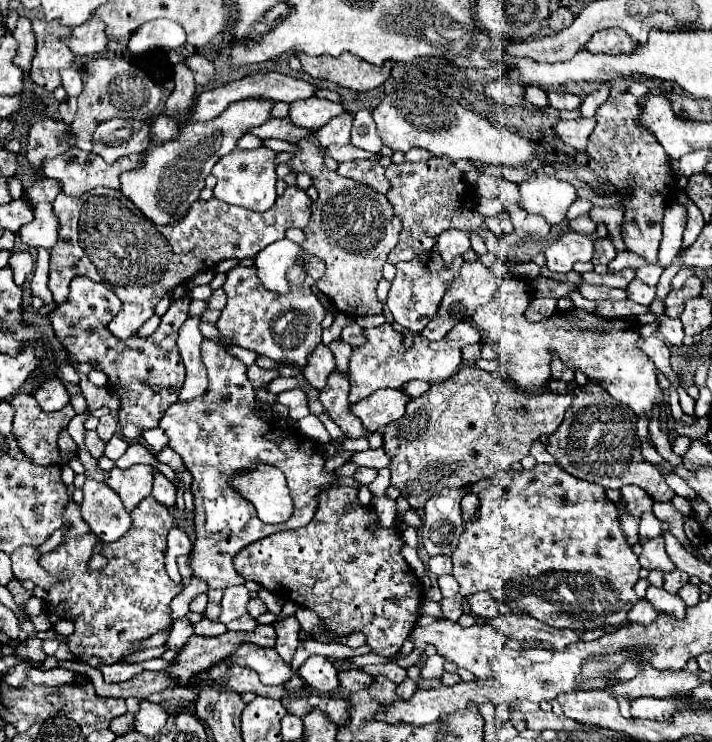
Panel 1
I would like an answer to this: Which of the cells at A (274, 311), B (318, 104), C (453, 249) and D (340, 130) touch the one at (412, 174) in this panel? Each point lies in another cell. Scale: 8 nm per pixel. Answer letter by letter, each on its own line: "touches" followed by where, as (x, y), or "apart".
A: apart
B: apart
C: touches (446, 231)
D: apart

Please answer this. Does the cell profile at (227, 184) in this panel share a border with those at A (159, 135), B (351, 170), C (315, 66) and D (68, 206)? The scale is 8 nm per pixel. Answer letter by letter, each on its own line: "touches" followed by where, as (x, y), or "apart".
A: apart
B: apart
C: apart
D: touches (243, 206)

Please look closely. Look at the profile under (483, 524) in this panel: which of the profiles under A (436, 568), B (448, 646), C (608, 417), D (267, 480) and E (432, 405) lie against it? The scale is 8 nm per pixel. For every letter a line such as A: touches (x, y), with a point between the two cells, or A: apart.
A: touches (452, 565)
B: touches (451, 620)
C: touches (580, 477)
D: apart
E: touches (504, 472)

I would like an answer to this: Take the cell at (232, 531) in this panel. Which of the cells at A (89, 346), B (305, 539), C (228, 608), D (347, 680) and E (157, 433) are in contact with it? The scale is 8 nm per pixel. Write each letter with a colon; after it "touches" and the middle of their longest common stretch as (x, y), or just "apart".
A: touches (166, 411)
B: touches (275, 533)
C: touches (222, 597)
D: apart
E: touches (165, 434)

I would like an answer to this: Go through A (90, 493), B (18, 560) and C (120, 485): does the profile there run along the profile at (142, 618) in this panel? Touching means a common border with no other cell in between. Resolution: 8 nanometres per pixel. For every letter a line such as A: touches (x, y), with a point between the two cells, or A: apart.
A: touches (124, 535)
B: touches (46, 572)
C: touches (139, 502)

